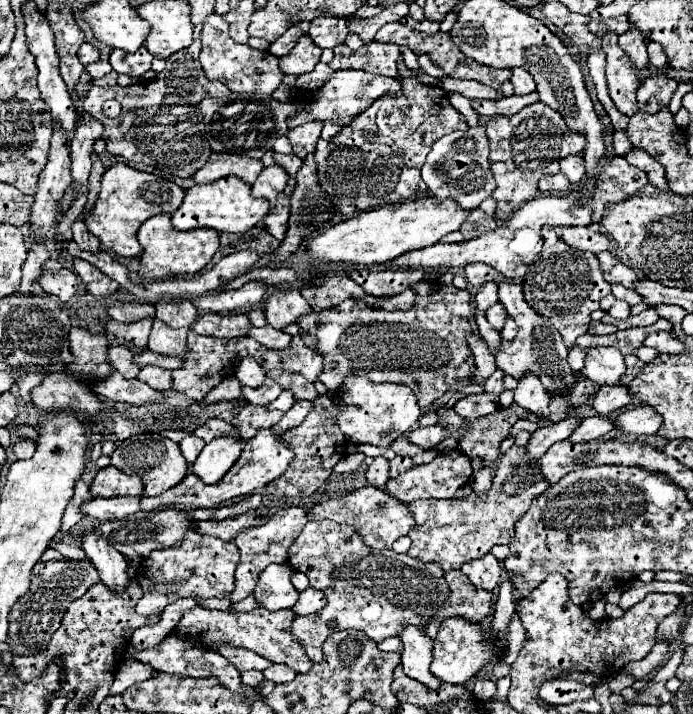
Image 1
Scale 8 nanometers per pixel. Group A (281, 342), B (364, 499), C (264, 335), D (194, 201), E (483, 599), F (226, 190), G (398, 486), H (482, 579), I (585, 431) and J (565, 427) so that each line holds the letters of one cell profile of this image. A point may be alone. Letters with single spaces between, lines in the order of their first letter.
A C
B
D F
E
G
H
I
J

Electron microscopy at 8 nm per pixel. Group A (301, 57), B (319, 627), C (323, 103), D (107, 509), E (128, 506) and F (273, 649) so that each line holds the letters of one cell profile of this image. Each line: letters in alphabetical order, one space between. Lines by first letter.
A
B
C
D E
F

